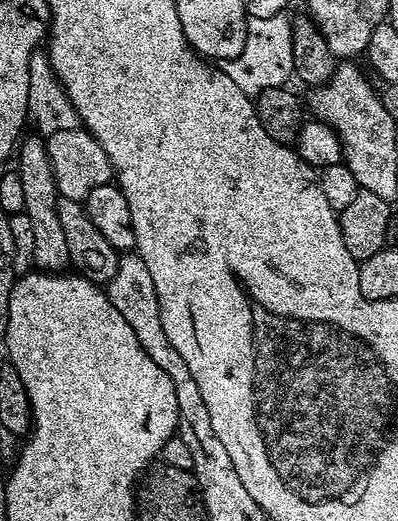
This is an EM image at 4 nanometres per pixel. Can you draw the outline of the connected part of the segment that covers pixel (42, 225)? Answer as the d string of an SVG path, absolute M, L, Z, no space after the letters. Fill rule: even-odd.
M23 138L16 151L16 163L18 159L16 170L24 185L24 205L26 206L24 214L30 218L32 225L33 266L42 273L62 273L71 266L71 261L68 253L68 240L64 238L64 229L60 225L58 216L60 196L45 142L41 138L35 138Z

